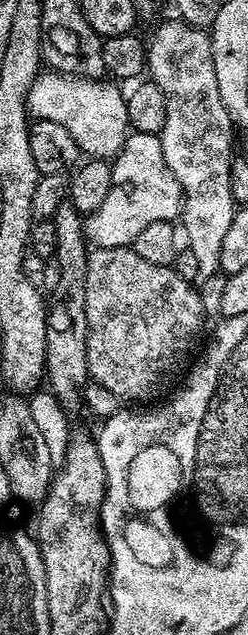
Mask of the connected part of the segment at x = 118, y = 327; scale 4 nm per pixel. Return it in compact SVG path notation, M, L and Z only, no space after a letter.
M130 247L90 249L87 260L87 364L90 379L115 392L118 400L125 401L126 398L129 404L144 403L141 402L144 398L159 393L165 381L180 368L201 330L205 310L196 289L198 287L183 280L173 266L150 264Z

